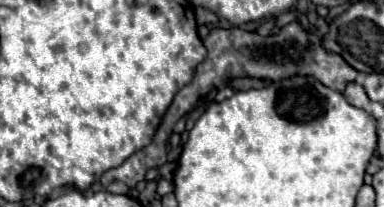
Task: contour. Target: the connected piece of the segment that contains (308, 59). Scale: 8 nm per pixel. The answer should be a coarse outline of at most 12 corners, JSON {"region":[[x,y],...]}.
{"region":[[291,21],[279,35],[213,29],[153,141],[105,171],[135,187],[167,161],[173,125],[227,77],[315,75],[343,91],[357,71]]}

